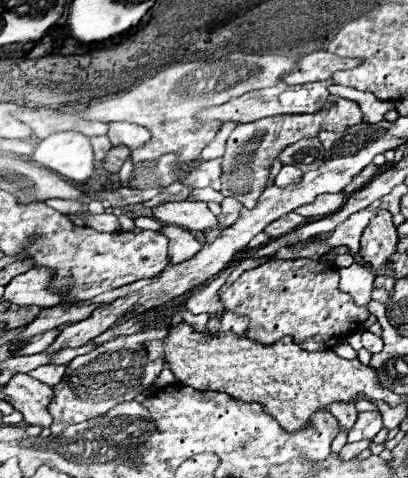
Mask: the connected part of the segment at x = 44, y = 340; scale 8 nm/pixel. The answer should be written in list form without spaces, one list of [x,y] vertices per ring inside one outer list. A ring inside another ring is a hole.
[[[53,328],[53,330],[45,332],[45,334],[33,336],[27,344],[21,344],[21,350],[17,354],[39,354],[57,338],[57,334],[59,334],[59,328]]]

